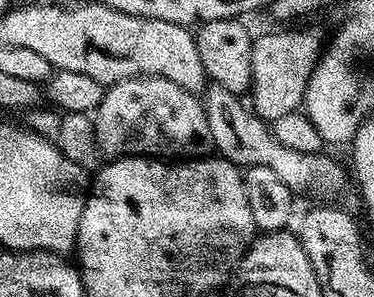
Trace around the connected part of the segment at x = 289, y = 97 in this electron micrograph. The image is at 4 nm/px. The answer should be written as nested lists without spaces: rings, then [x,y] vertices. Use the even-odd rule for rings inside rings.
[[[277,29],[270,35],[257,35],[251,49],[251,109],[261,119],[272,121],[298,110],[304,104],[311,73],[323,54],[323,39],[313,31]]]

